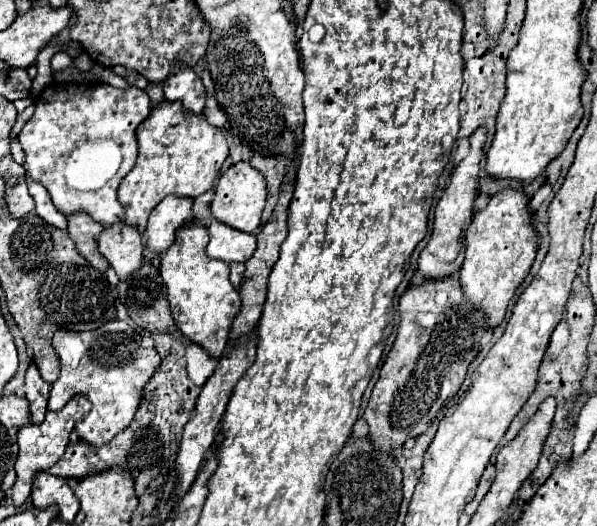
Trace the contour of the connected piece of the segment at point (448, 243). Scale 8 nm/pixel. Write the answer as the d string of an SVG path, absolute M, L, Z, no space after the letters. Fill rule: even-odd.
M476 130L470 136L470 152L454 168L454 172L450 176L450 184L446 186L444 196L436 204L432 236L418 258L418 272L422 274L422 280L440 280L446 276L454 276L460 270L462 234L466 232L466 226L470 226L470 222L472 222L472 206L474 206L474 198L476 198L476 184L478 184L478 170L480 170L484 142L486 142L486 130Z

